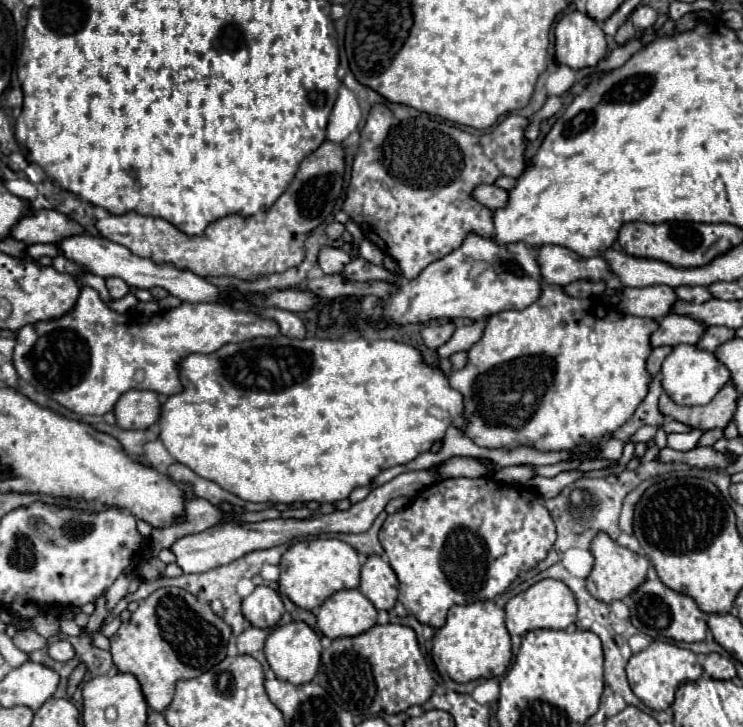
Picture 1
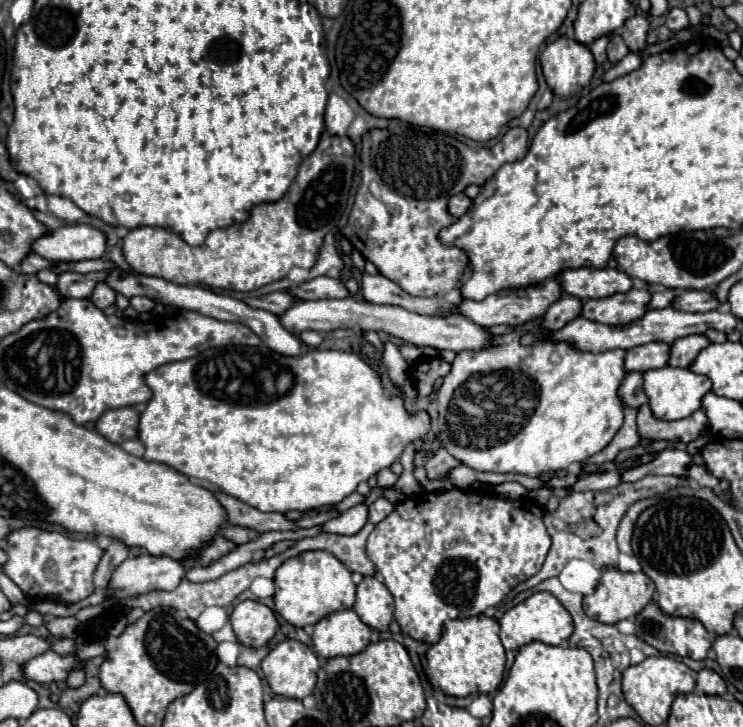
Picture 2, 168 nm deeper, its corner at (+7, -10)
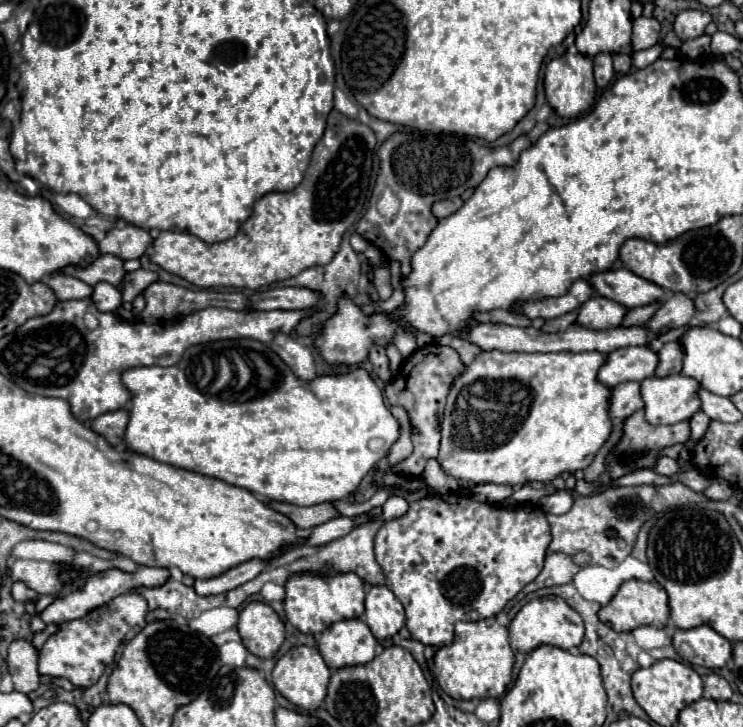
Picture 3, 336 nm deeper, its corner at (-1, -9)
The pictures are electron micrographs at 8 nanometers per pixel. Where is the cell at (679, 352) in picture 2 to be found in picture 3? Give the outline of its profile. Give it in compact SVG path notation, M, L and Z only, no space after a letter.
M668 342L662 346L660 354L660 366L656 366L654 376L664 376L664 374L680 374L682 368L682 348L678 342Z

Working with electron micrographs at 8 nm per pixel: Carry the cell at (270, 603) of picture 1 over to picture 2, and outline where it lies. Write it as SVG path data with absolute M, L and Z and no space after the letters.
M252 599L242 601L234 607L234 611L230 615L230 623L234 627L238 641L248 647L266 645L278 629L278 621L276 621L272 609L260 601L252 601Z

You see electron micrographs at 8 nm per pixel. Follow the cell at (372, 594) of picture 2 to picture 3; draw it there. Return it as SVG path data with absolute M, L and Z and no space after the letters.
M372 586L368 590L364 622L376 640L392 638L404 626L404 608L388 586Z

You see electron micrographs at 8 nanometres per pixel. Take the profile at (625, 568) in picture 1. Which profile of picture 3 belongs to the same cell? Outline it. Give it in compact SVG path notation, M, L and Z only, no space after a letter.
M628 580L620 586L616 596L598 612L600 620L612 626L616 632L632 632L638 626L656 626L664 628L670 616L668 608L668 594L658 582L642 582L642 580Z

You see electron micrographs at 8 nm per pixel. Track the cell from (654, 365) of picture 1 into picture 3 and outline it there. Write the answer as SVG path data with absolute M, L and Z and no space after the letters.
M624 382L620 386L612 388L610 400L608 400L608 414L610 418L628 418L632 412L640 410L644 406L640 398L640 384L638 382Z

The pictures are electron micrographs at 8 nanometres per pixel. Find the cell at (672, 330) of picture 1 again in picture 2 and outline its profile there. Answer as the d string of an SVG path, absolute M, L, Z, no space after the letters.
M646 343L634 349L626 351L626 371L648 371L648 369L658 369L668 365L668 355L670 355L672 345L670 343Z

